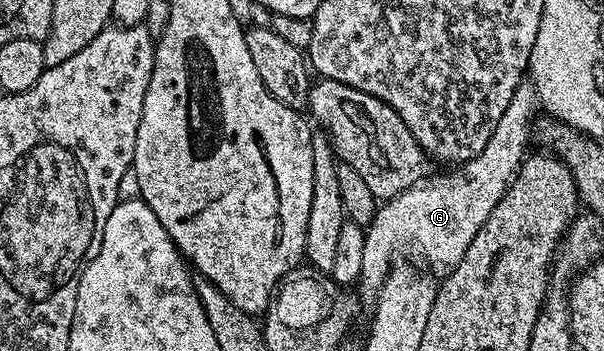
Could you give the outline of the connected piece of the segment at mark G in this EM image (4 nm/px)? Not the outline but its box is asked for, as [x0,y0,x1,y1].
[359,82,539,296]

